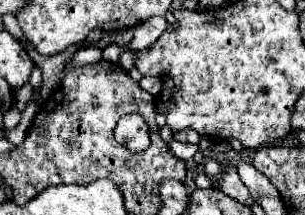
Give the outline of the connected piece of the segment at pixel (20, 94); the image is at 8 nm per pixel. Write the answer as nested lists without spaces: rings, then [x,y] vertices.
[[[26,83],[26,85],[22,85],[22,89],[18,89],[16,91],[16,107],[22,111],[24,107],[26,107],[26,103],[32,99],[32,85],[30,83]]]

